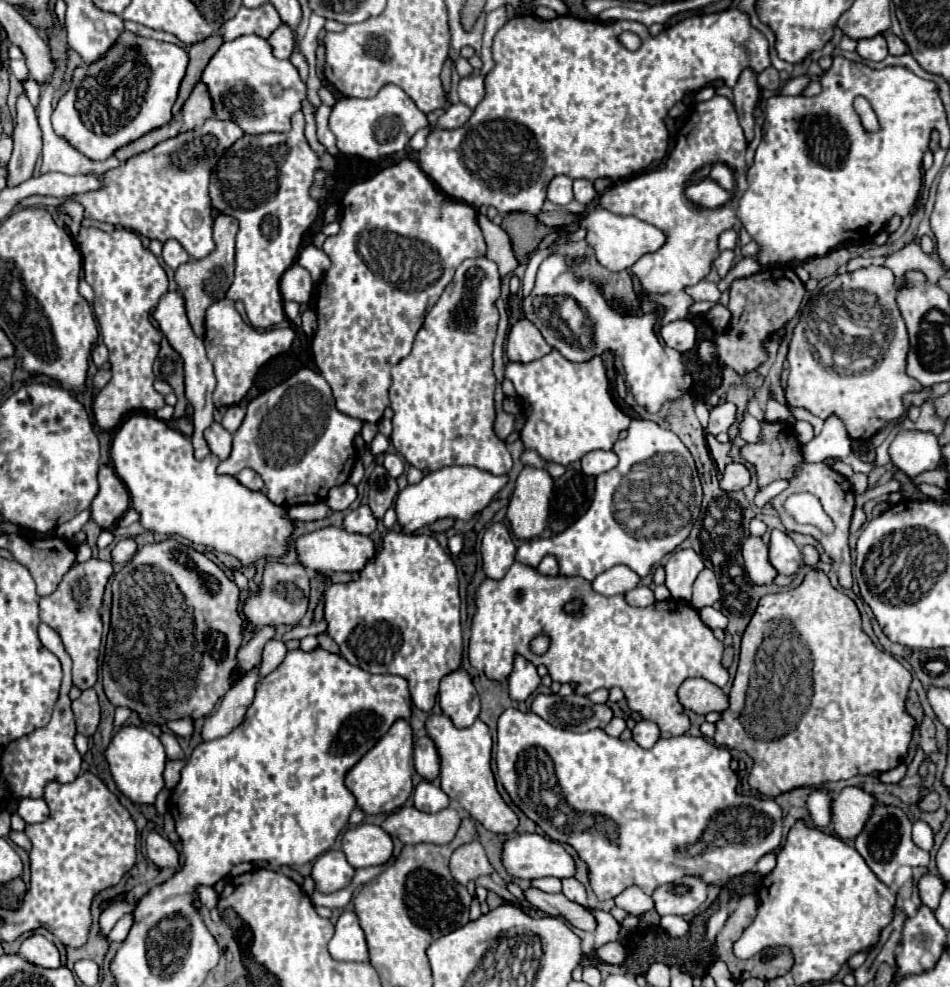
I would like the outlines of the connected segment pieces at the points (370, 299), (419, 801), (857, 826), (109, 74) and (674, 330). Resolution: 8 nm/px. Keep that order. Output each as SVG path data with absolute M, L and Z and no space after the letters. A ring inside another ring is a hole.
M403 159L379 171L375 177L353 185L345 193L341 233L327 237L323 249L333 265L319 283L319 329L311 345L315 363L331 385L341 413L367 423L379 423L389 405L387 389L391 387L391 367L411 351L427 309L441 297L461 261L485 255L485 239L477 225L477 211L463 201L447 197L415 161Z
M421 781L415 787L413 793L415 807L423 813L439 813L449 805L449 797L443 793L443 789L431 781Z
M859 787L841 789L831 801L831 827L841 839L855 839L875 807L875 799Z
M127 31L119 37L115 47L103 59L99 59L93 65L81 65L75 69L71 87L67 89L67 93L53 111L53 129L59 137L67 139L69 145L75 147L79 153L83 153L87 159L105 161L113 157L115 149L171 121L171 107L175 103L185 69L187 69L185 49Z
M683 319L683 321L673 321L669 325L663 325L661 327L661 337L665 339L665 343L681 353L685 351L691 351L697 343L697 327L689 321L689 319Z

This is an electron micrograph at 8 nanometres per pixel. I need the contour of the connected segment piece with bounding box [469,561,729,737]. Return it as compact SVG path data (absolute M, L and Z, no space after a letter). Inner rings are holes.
M515 561L513 567L507 571L507 575L505 575L501 581L485 579L485 581L477 587L477 593L475 593L475 607L477 607L477 611L475 611L475 617L473 617L473 623L471 623L471 639L469 639L469 661L471 661L473 667L483 667L483 673L487 675L487 679L505 683L507 677L509 677L511 671L513 671L513 661L515 661L515 657L521 655L521 657L525 657L527 661L535 663L535 665L545 665L545 667L549 669L549 675L551 675L553 681L557 681L557 683L573 683L573 685L575 685L575 693L579 693L579 695L589 695L589 693L593 693L593 691L599 689L599 687L611 687L611 685L615 685L615 687L623 689L623 693L625 693L625 697L627 697L627 703L629 703L629 709L641 713L643 719L655 721L655 723L659 725L661 737L683 735L683 733L687 733L687 729L689 729L689 719L683 715L683 705L681 705L679 699L677 699L677 689L679 689L679 685L681 685L685 679L689 679L689 677L705 677L707 681L715 683L717 687L725 687L725 683L727 683L727 679L729 679L727 669L721 667L723 641L719 641L719 639L713 635L713 631L701 621L699 611L693 609L687 601L673 601L673 599L667 599L667 601L657 601L655 605L649 605L649 607L633 607L633 605L629 605L629 603L625 601L625 595L603 597L603 595L595 593L593 587L591 587L591 581L583 581L583 577L565 577L565 575L555 575L555 577L551 577L551 575L539 573L539 571L537 571L535 567L531 567L531 565L523 565L523 563L517 563L517 561ZM573 597L581 597L581 601L583 601L583 605L585 605L581 617L569 617L569 615L563 611L563 605L565 605L569 599L573 599ZM541 633L549 635L549 637L553 639L553 643L551 643L551 647L549 647L549 651L547 651L545 655L535 655L535 653L529 651L529 643L531 643L533 637L537 637L537 635L541 635Z

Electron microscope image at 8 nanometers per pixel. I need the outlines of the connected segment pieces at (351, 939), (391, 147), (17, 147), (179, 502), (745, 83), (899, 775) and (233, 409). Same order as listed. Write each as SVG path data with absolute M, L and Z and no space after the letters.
M345 911L339 917L335 935L329 941L329 953L335 961L369 961L365 933L353 911Z
M385 85L375 97L369 99L343 97L333 107L329 119L329 129L337 137L339 151L345 155L363 157L367 161L377 161L379 157L403 151L409 139L423 127L427 127L427 117L397 85Z
M21 93L17 99L17 125L13 133L13 157L7 165L9 181L13 187L25 179L29 179L35 171L39 153L41 153L41 129L35 115L35 107L29 103L27 95Z
M131 415L115 433L111 443L111 461L117 477L129 491L131 507L139 513L139 523L153 533L161 535L181 535L197 545L229 553L251 565L259 557L281 557L287 551L287 539L291 535L293 523L287 519L285 507L273 505L265 493L251 491L243 487L235 477L217 475L219 457L209 453L205 459L195 459L195 449L191 439L171 429L165 421L155 415Z
M747 69L741 73L737 85L733 87L733 103L735 103L735 109L737 109L737 115L739 115L739 123L745 131L745 137L747 137L747 143L753 141L753 131L755 131L755 119L753 119L753 109L757 105L757 99L759 99L759 85L757 85L757 75Z
M899 765L899 767L895 767L891 771L885 771L883 775L879 775L879 781L883 781L883 783L897 783L897 781L901 781L905 777L905 771L907 771L907 767Z
M231 405L231 407L227 407L221 425L223 425L229 433L235 433L235 431L239 429L239 425L243 423L243 417L245 417L243 405Z

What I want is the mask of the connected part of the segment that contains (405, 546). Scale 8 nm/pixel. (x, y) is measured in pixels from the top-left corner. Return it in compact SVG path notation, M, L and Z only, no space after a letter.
M389 531L385 537L383 537L383 549L381 553L375 557L373 563L365 565L359 573L359 579L357 581L349 581L349 583L331 583L325 593L323 593L323 619L327 621L327 629L325 633L339 645L341 649L341 655L351 663L351 665L357 665L369 673L389 673L389 675L399 675L403 679L407 679L409 683L409 693L411 693L411 701L417 709L421 711L431 711L431 707L435 705L435 699L437 699L437 693L439 693L439 683L441 679L457 669L461 665L461 657L463 657L463 631L461 631L461 617L459 617L459 605L461 605L461 599L459 599L459 577L457 577L457 569L451 561L451 557L447 555L447 551L437 543L437 539L433 537L427 537L427 535L401 535L401 533L395 533L395 531Z

